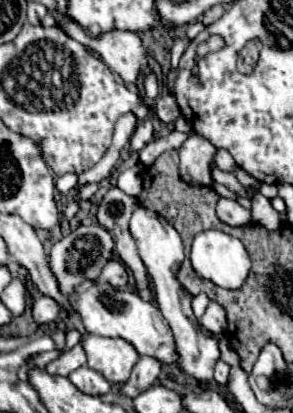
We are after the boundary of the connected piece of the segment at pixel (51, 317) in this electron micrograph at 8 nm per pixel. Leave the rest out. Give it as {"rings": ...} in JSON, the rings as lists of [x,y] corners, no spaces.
{"rings":[[[40,295],[34,299],[32,317],[38,325],[48,325],[48,323],[56,321],[58,315],[60,315],[60,311],[58,311],[58,305],[54,303],[54,299],[50,299],[46,295]]]}

